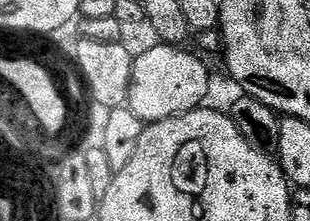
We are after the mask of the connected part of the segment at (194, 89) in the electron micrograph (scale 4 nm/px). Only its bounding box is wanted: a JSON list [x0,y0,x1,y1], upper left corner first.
[126,43,211,124]

